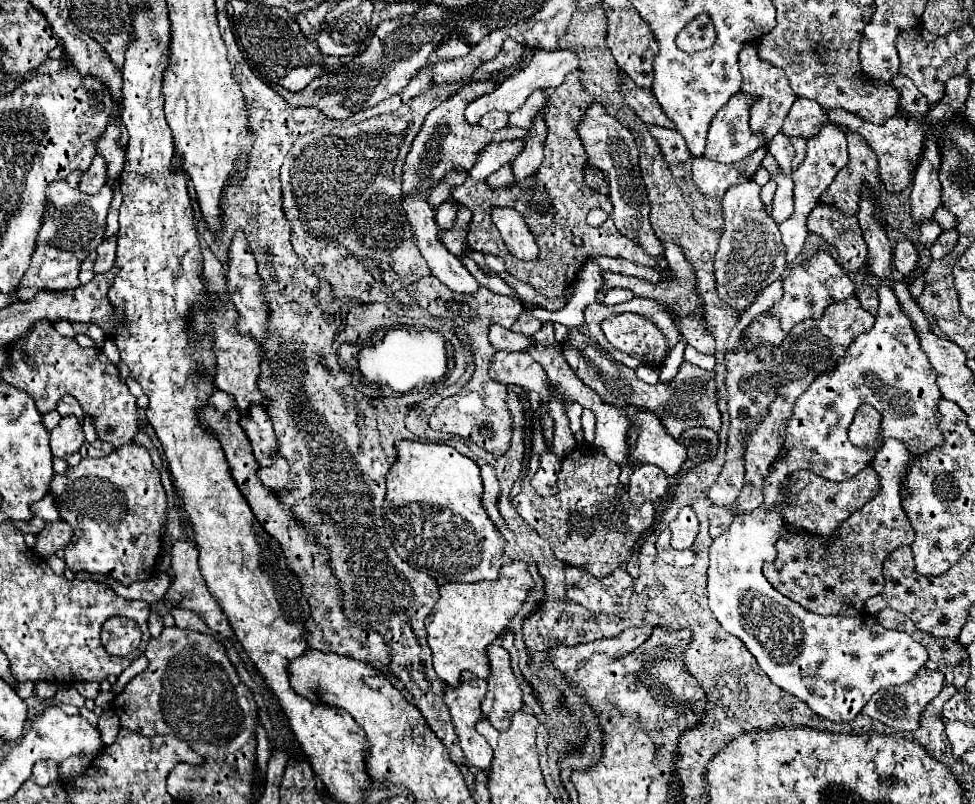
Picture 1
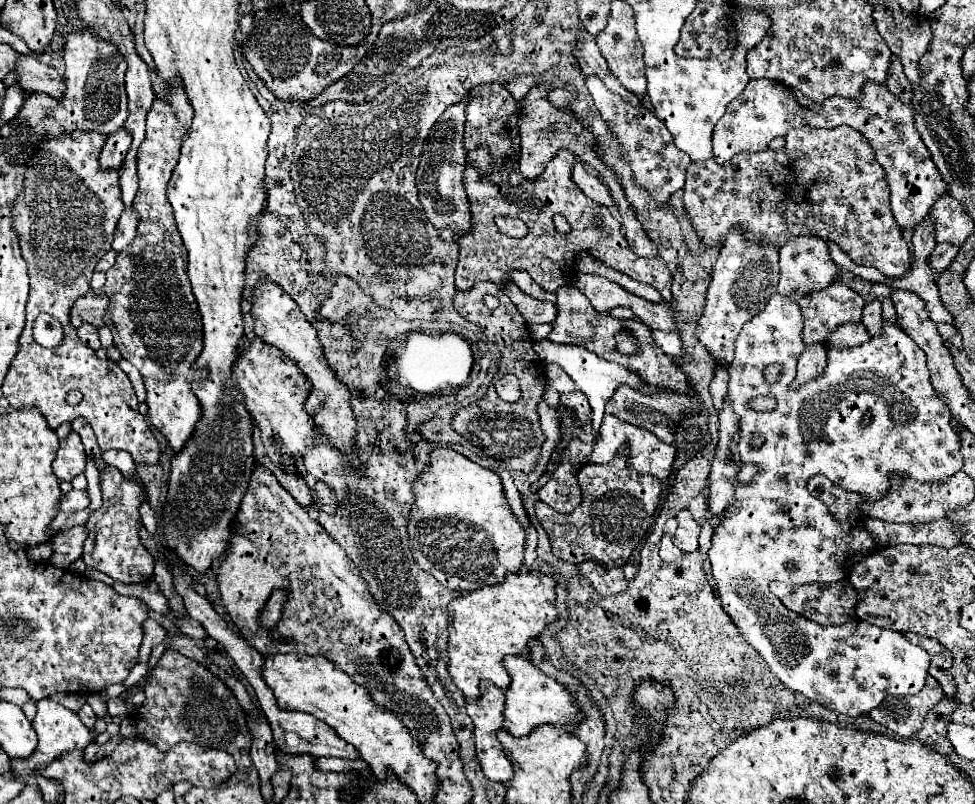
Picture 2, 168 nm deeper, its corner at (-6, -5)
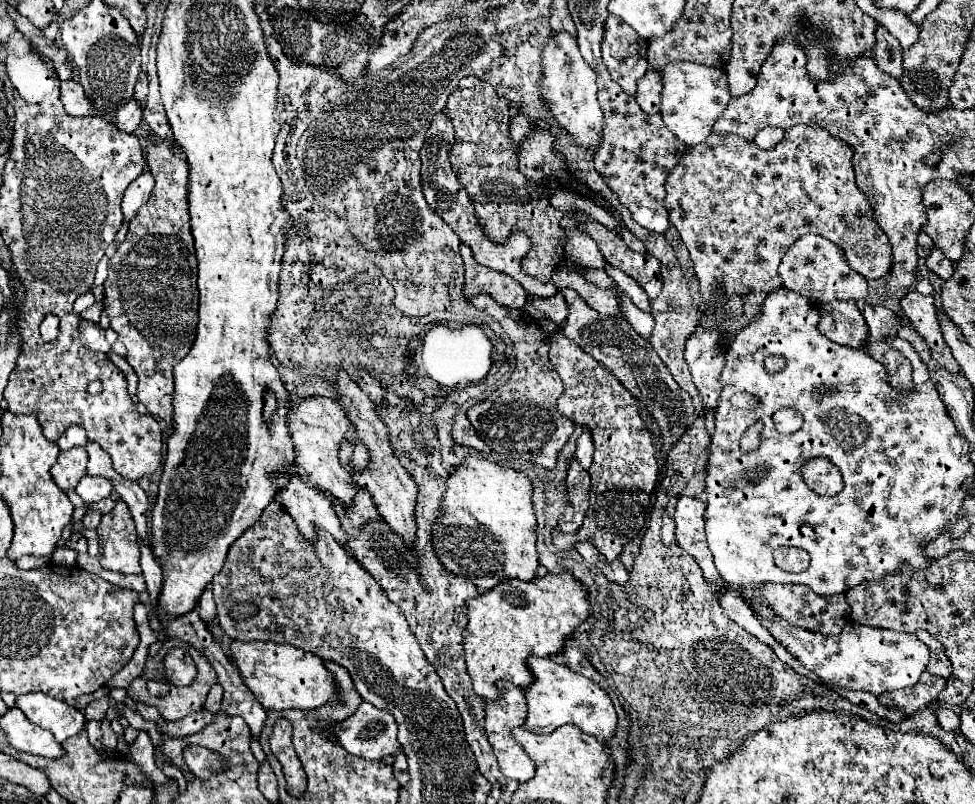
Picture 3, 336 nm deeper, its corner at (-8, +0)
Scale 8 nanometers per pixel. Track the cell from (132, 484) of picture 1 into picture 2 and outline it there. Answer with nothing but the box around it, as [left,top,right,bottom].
[83,467,155,583]

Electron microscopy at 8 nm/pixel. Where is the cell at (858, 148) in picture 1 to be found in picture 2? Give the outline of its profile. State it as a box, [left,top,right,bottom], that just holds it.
[683,127,911,279]

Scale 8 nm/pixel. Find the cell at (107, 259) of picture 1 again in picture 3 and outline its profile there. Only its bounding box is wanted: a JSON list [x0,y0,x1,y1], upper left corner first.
[123,172,153,222]

